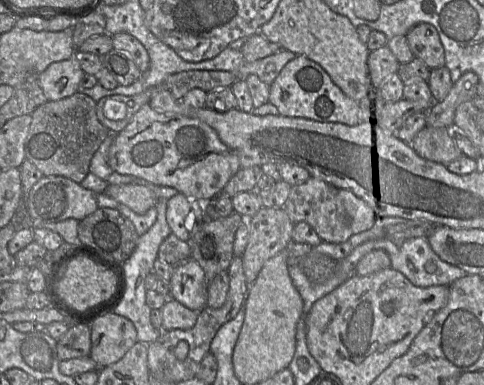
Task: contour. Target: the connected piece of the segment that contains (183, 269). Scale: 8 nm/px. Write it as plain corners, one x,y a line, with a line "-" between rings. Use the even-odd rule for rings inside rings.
189,258
174,267
170,279
170,296
196,312
207,307
208,282
197,261

